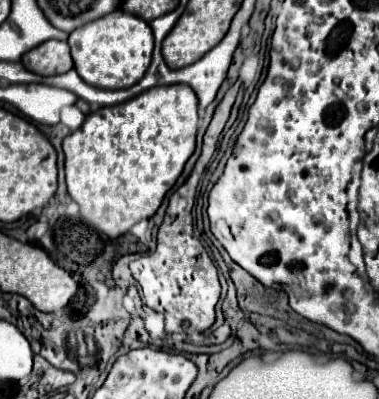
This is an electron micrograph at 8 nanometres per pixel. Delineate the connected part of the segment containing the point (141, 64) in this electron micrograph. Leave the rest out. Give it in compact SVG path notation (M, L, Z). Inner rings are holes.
M114 10L112 14L106 14L104 18L74 30L68 36L68 44L72 48L74 68L84 82L106 90L120 90L134 86L146 74L152 60L154 36L150 24L142 18Z

